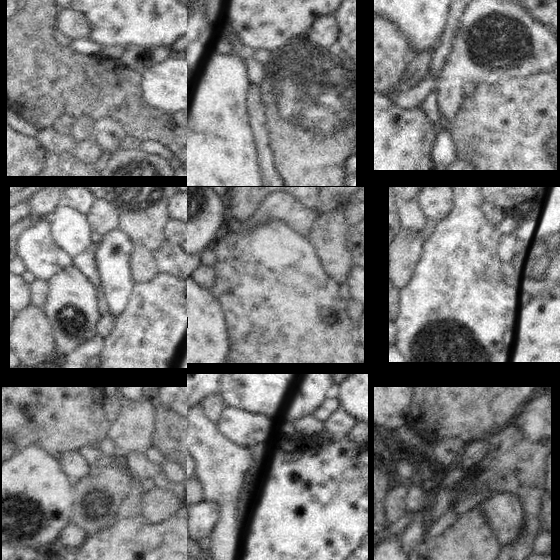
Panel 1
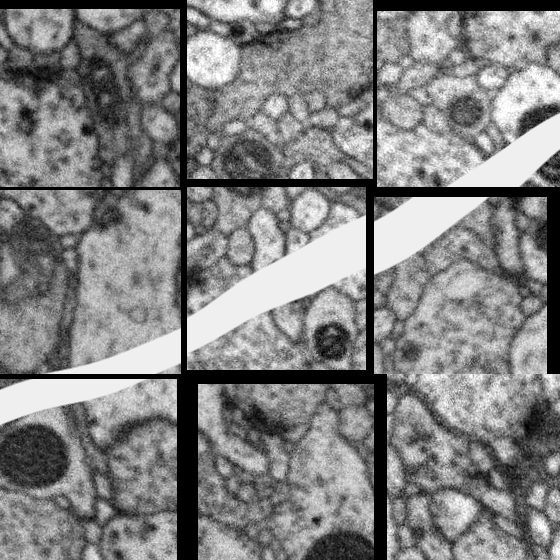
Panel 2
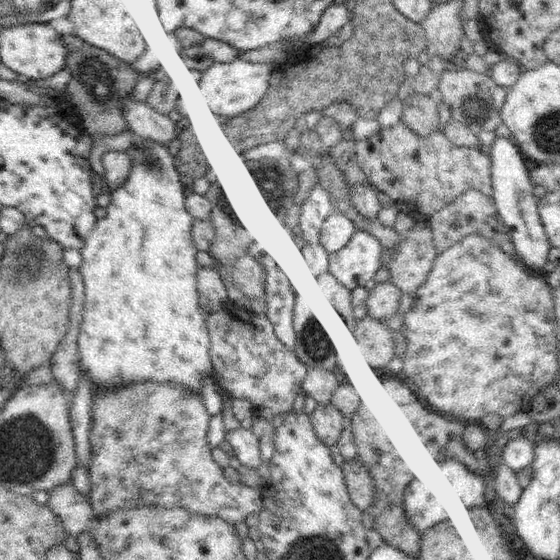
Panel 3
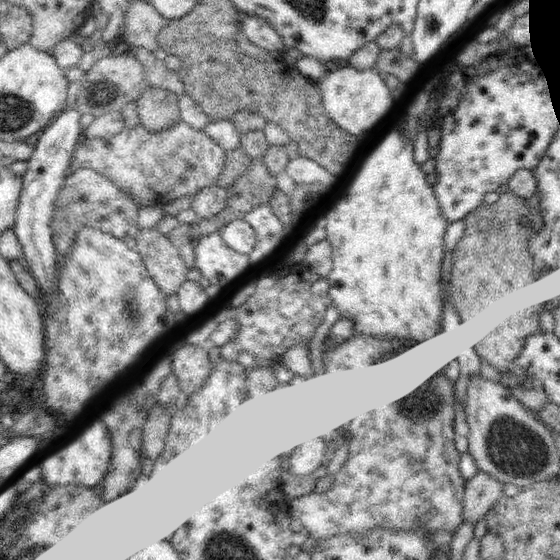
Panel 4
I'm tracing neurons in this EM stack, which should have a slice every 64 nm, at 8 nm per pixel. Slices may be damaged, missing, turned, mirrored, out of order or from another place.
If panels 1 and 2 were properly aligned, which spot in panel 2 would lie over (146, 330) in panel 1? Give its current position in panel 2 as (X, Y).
(258, 343)

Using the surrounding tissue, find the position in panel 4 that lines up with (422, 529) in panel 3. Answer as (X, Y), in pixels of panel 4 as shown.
(96, 487)

